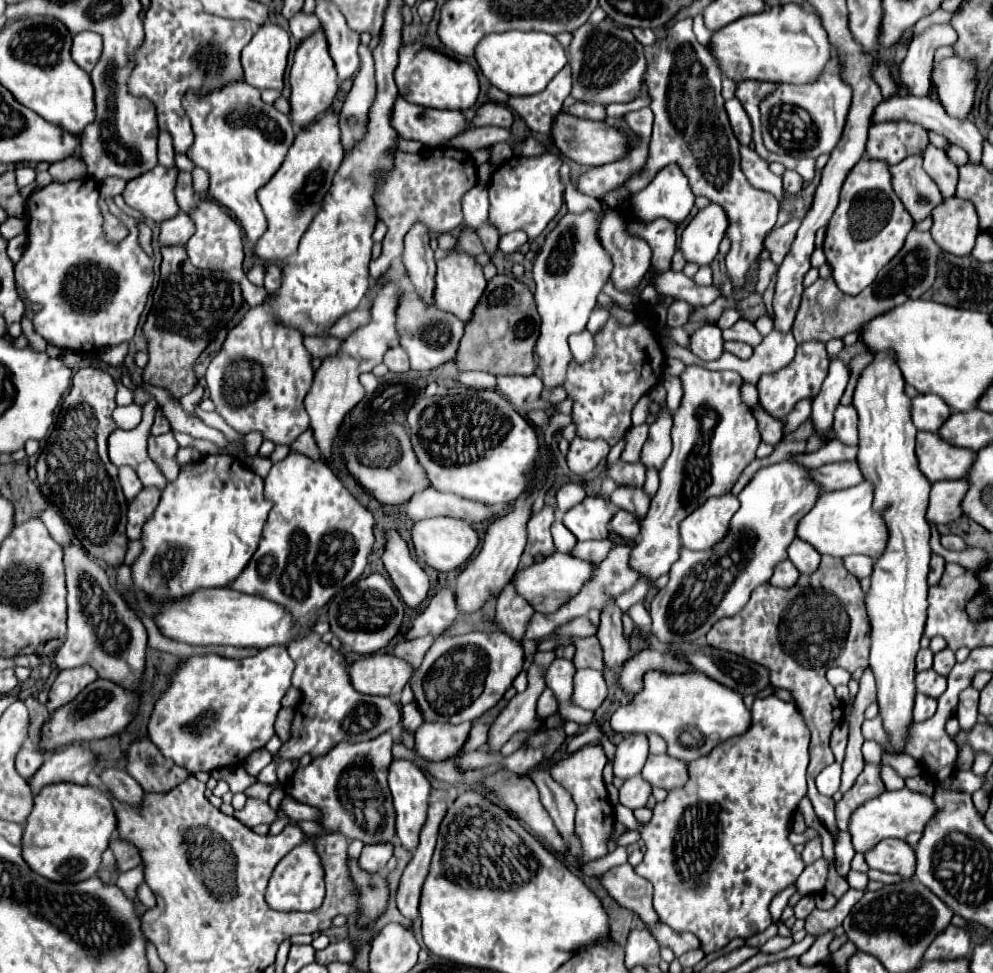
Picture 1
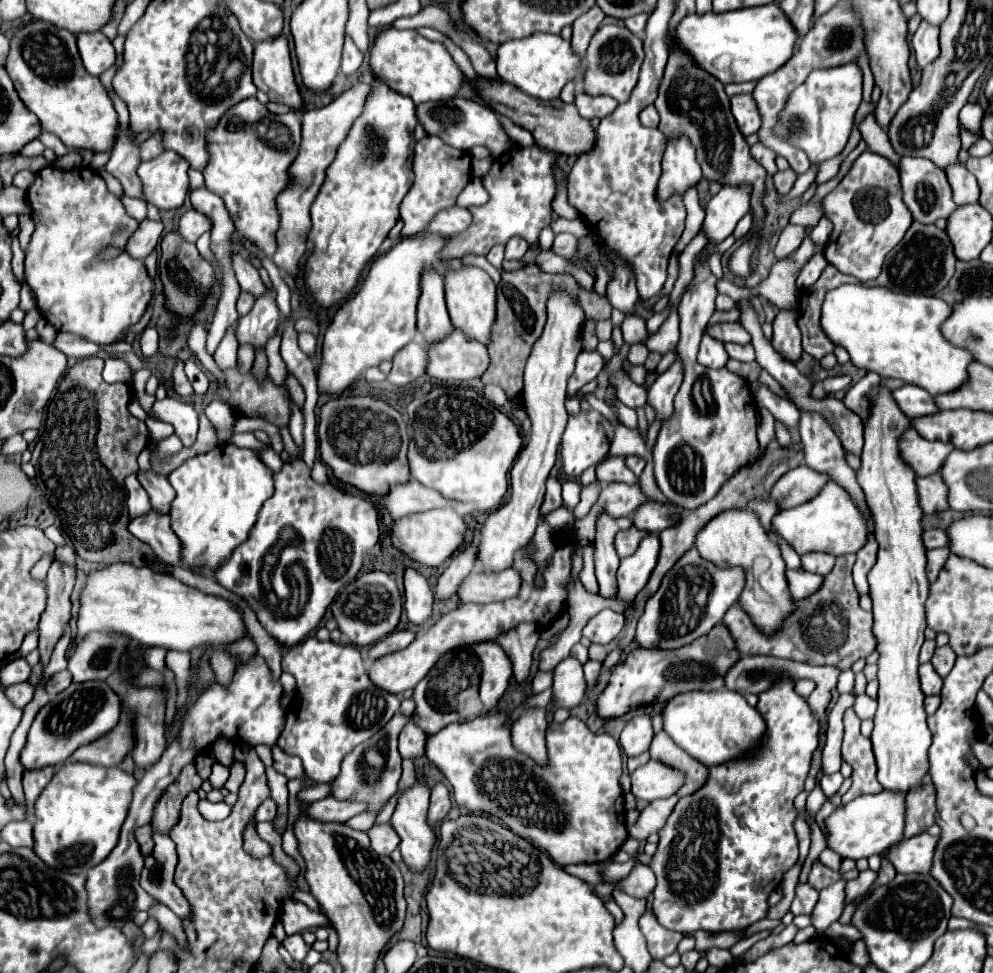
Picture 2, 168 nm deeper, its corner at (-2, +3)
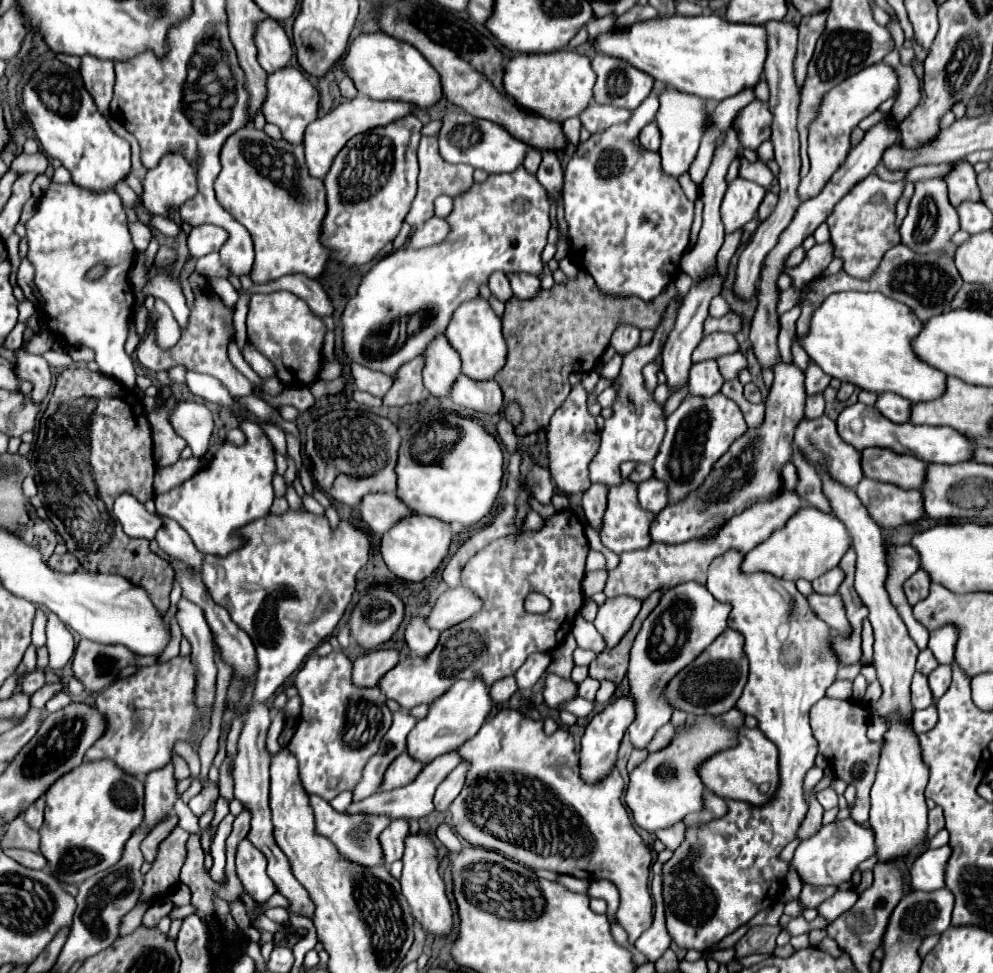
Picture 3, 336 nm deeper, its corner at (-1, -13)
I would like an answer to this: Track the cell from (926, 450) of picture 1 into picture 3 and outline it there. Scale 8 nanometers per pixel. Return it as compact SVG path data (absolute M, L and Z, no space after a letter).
M864 448L862 472L866 478L890 482L900 488L918 490L924 480L926 464L916 456L896 454L888 448Z

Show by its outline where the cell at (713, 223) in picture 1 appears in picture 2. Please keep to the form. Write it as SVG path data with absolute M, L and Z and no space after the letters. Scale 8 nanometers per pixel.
M721 188L705 206L703 234L711 244L723 242L749 212L749 188Z

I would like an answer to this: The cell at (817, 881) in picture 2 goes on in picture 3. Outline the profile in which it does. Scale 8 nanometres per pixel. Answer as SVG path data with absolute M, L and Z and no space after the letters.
M804 886L798 900L804 908L818 908L824 900L828 900L830 896L834 896L836 888L834 886L828 886L828 888L822 888L822 892L818 892L818 888L812 888L812 886Z

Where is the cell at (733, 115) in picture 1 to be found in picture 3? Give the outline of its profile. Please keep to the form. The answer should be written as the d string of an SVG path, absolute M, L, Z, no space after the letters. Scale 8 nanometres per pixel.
M754 100L746 108L742 108L736 116L740 120L740 144L742 148L756 150L764 140L770 138L772 112L768 110L768 102Z

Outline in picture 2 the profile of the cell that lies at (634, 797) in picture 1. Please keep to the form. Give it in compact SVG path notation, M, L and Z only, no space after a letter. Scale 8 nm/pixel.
M649 760L645 766L637 768L631 774L631 794L643 802L667 798L675 794L679 786L681 772L673 772L673 768L665 768L661 762Z

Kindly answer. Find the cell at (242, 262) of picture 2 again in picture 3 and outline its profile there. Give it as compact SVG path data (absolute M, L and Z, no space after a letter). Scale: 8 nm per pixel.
M286 290L272 294L254 294L250 298L250 312L246 326L248 326L248 340L274 364L276 376L280 378L284 388L306 388L318 380L316 374L322 368L322 346L324 346L326 324L310 310L310 306L302 298Z

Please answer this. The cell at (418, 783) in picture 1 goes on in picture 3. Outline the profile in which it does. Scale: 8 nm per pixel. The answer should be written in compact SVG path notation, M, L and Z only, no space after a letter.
M408 836L406 840L406 850L404 850L404 870L402 870L402 894L408 900L408 906L412 910L414 920L422 926L426 934L432 936L450 936L454 928L454 910L450 906L450 900L446 896L446 886L444 880L438 874L438 852L434 844L424 836Z

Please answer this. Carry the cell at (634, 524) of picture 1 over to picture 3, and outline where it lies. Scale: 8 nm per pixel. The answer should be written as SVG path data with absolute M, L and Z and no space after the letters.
M776 364L774 384L766 398L766 412L762 424L748 428L744 436L736 438L728 452L712 466L712 472L700 488L690 492L676 504L668 504L652 522L652 540L666 544L680 544L706 536L710 530L722 526L732 516L744 512L756 502L770 500L782 490L782 466L792 460L794 430L804 416L806 392L804 374L796 364Z

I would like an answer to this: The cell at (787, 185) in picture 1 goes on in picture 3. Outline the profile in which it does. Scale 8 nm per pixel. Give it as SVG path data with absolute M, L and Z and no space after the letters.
M768 190L768 192L766 192L766 196L764 196L764 200L762 200L762 204L760 204L760 208L758 208L758 216L760 216L762 220L766 220L766 218L772 214L772 210L774 210L776 202L778 202L778 196L776 196L776 194L772 194L772 192Z

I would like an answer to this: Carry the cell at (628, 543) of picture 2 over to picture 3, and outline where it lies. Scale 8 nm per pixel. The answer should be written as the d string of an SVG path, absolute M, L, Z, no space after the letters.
M782 490L780 496L768 502L752 504L752 508L744 510L742 514L732 516L714 536L710 538L698 538L690 540L684 544L664 544L664 542L654 542L652 548L644 548L640 552L626 552L620 556L620 564L616 570L610 572L604 594L606 598L616 598L616 596L632 596L638 600L646 600L652 592L656 590L670 590L678 584L684 582L698 582L706 584L708 578L708 566L714 558L726 554L728 550L738 550L742 554L750 552L760 540L766 540L776 528L784 526L790 516L794 516L802 506L802 500L796 492Z

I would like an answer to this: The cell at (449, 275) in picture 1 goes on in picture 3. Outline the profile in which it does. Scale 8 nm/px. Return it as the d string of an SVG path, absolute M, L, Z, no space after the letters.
M484 298L468 300L460 304L460 308L454 312L448 328L446 328L446 338L450 346L460 354L462 358L462 374L468 376L470 380L492 380L496 372L504 366L506 362L506 342L502 336L502 322L490 308L490 304Z

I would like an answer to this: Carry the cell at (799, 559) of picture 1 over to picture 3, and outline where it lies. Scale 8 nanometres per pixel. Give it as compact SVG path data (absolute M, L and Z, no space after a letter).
M836 566L830 572L826 572L824 576L812 580L812 586L818 594L836 594L842 582L844 582L844 572Z

